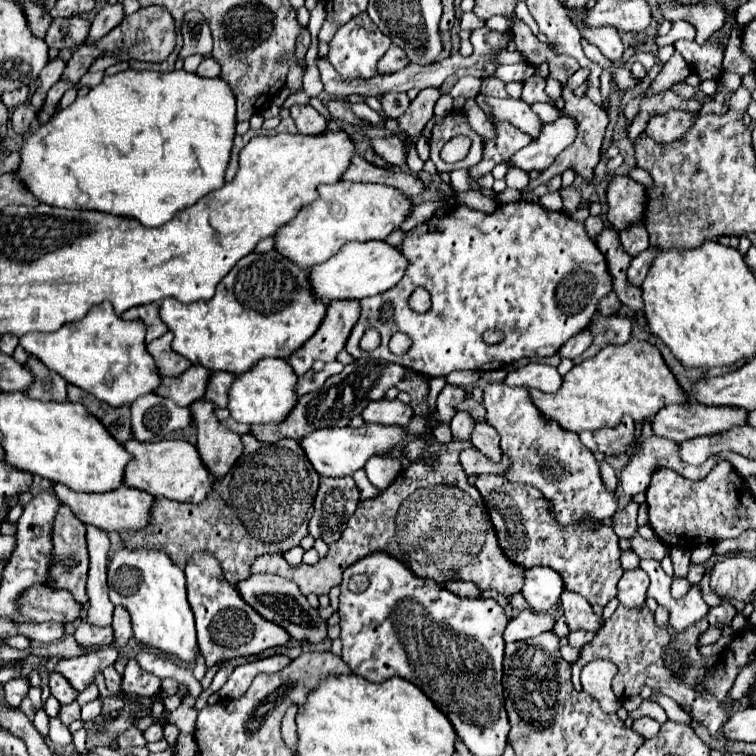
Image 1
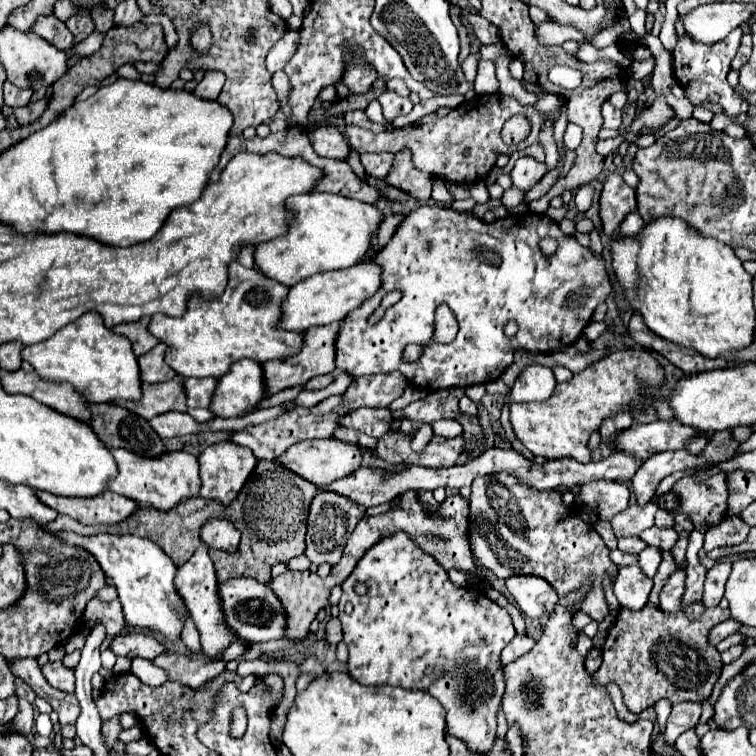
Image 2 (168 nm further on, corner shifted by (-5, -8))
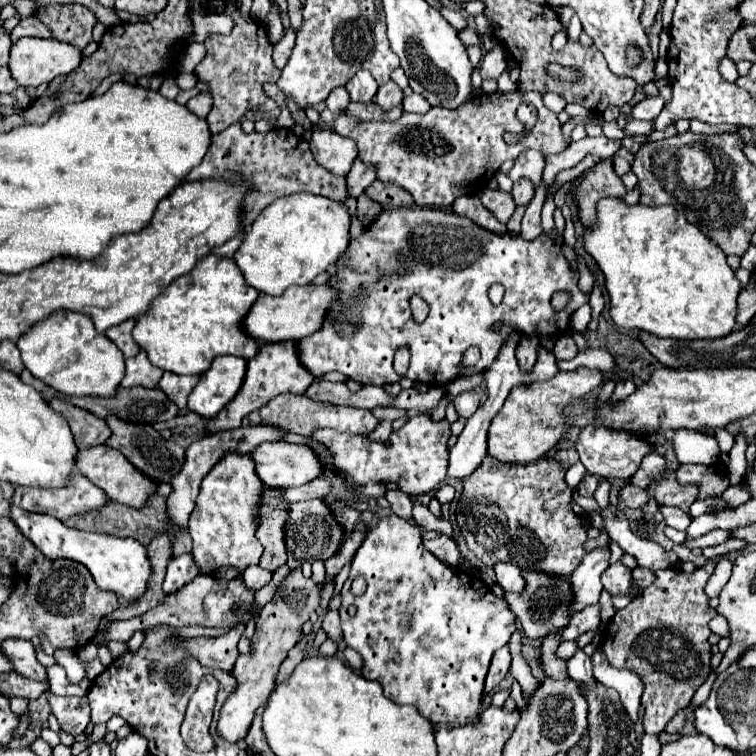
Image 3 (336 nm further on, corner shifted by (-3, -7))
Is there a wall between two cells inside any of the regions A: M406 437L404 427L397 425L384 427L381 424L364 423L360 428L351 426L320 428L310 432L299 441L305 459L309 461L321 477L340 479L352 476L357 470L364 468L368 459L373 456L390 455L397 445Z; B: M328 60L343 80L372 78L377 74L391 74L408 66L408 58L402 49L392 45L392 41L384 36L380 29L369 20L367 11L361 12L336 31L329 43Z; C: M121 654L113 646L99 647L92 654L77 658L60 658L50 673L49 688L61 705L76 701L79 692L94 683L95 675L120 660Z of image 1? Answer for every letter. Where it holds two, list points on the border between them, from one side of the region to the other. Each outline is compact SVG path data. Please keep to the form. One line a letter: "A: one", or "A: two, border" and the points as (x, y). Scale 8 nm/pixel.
A: one
B: two, border (391, 44), (377, 61), (377, 73)
C: two, border (53, 672), (55, 671), (60, 674), (78, 693)

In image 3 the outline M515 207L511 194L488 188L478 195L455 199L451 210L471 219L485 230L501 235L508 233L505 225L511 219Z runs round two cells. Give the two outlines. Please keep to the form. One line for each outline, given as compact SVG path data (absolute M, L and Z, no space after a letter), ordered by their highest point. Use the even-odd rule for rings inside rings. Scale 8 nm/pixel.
M488 188L481 191L478 197L481 199L483 206L489 209L501 224L506 225L507 221L511 219L516 207L511 194Z
M478 195L462 196L455 199L451 210L457 215L461 215L461 217L471 219L473 223L487 231L491 231L491 233L498 235L508 233L507 227L497 221L495 215L483 206Z

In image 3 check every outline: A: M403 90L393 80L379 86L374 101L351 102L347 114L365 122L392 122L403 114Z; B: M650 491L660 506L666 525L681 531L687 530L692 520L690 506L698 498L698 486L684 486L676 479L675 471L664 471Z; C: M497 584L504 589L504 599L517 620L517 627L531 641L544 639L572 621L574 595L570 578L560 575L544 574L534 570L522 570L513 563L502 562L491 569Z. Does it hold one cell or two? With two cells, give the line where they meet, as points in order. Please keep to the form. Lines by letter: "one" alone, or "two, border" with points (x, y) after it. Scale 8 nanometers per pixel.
A: two, border (373, 102), (376, 102), (384, 110), (388, 110), (399, 103), (401, 104)
B: two, border (660, 506), (676, 506), (689, 514)
C: two, border (522, 570), (521, 576), (524, 581), (524, 587), (519, 592), (505, 592)

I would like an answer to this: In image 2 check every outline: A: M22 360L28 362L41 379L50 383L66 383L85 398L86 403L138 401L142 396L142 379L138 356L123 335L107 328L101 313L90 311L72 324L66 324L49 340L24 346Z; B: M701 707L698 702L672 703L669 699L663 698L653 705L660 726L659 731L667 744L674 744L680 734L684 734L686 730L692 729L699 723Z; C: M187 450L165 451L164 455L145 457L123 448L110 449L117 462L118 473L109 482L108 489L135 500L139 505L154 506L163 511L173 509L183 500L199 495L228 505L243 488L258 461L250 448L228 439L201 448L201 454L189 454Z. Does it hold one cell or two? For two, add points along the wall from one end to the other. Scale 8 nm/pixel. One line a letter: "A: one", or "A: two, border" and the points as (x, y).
A: one
B: two, border (674, 703), (665, 722), (664, 735)
C: two, border (197, 454), (201, 485), (200, 494)

